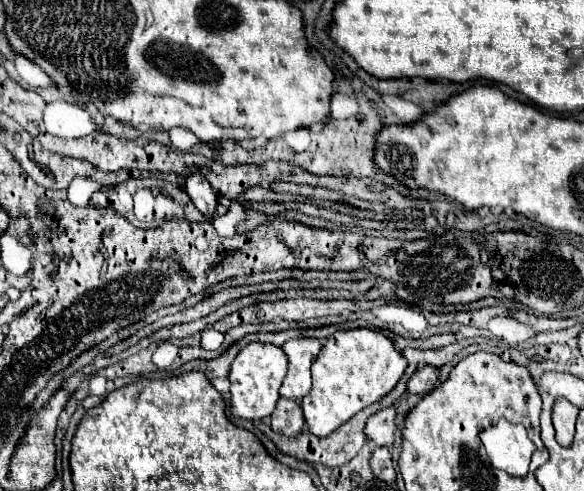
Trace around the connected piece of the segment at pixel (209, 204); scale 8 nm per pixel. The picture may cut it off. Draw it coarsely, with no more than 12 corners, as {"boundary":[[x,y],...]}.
{"boundary":[[199,172],[185,178],[183,188],[197,210],[211,218],[217,194]]}

